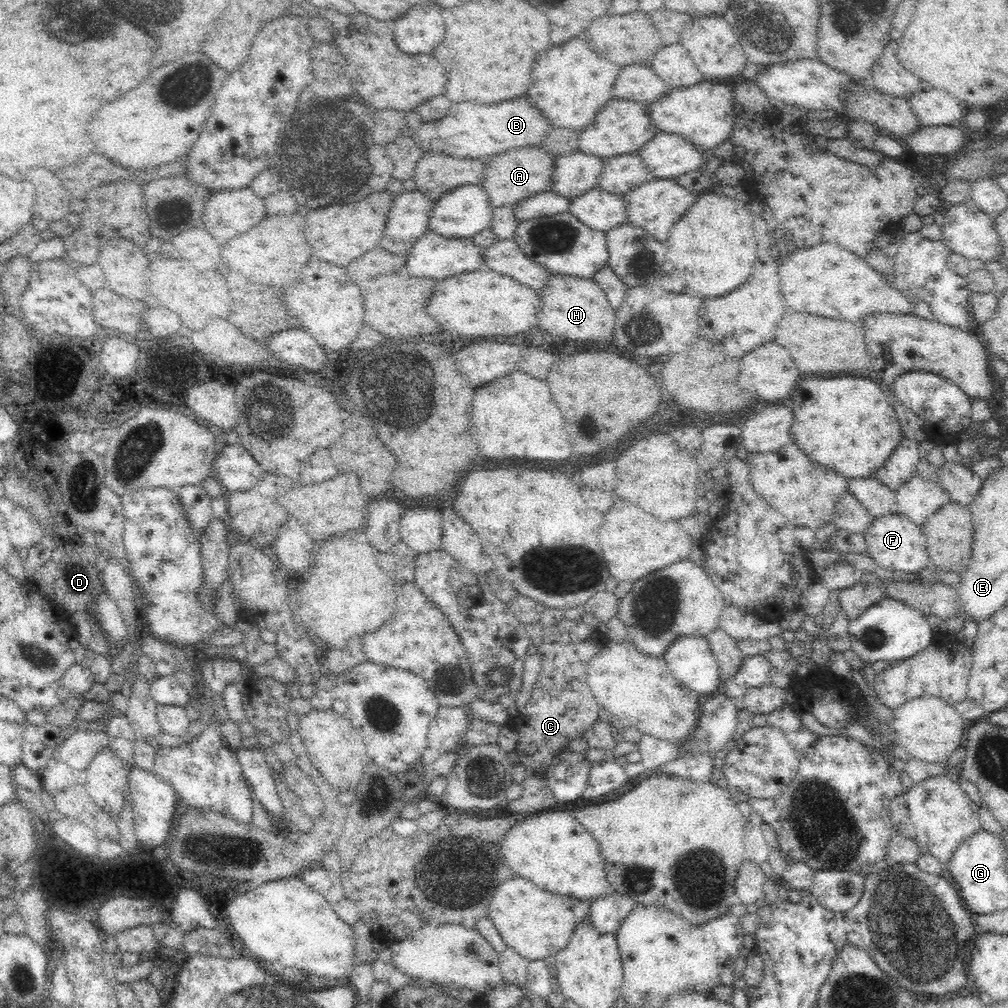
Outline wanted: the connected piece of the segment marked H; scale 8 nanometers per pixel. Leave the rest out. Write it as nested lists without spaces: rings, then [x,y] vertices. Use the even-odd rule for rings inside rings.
[[[550,275],[546,284],[538,290],[538,298],[542,300],[538,326],[554,336],[562,336],[566,340],[604,340],[612,338],[614,310],[606,298],[606,293],[592,279],[576,278],[575,276]]]

